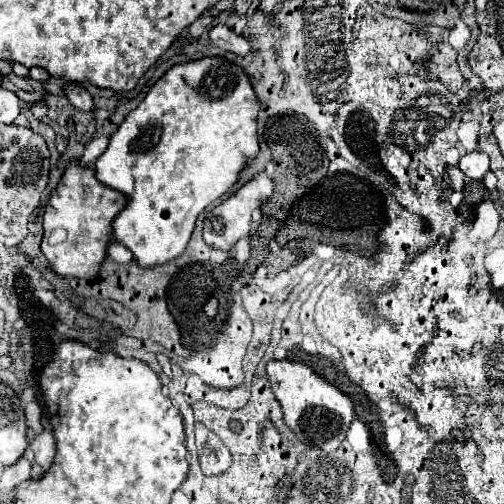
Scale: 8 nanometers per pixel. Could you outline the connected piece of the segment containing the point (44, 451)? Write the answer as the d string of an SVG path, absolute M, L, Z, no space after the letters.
M42 431L40 435L36 435L36 439L30 443L30 449L34 453L34 461L46 471L56 455L56 439L52 435L52 431Z

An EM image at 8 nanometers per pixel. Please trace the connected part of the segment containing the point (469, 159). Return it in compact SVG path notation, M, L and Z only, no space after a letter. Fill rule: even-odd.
M472 151L472 153L466 153L458 167L464 171L464 175L468 175L470 179L482 179L488 171L490 171L490 159L486 153L480 153L480 151Z

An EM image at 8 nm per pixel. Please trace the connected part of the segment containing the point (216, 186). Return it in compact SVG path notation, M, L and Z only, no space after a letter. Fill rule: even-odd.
M206 57L168 69L144 101L128 113L118 131L112 133L108 149L98 157L94 171L98 181L128 199L126 207L112 221L112 241L130 249L140 267L156 267L182 255L192 237L196 217L224 195L238 179L244 163L256 157L258 109L260 103L240 67L218 57Z

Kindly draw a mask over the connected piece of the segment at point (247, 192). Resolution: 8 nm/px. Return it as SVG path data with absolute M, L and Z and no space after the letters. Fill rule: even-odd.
M262 171L256 173L248 183L244 183L234 195L230 195L230 199L226 199L224 203L220 203L218 207L214 207L210 211L204 222L203 238L208 245L218 247L228 251L240 237L246 237L250 231L250 221L252 221L252 211L256 207L260 207L268 197L272 195L272 179Z

